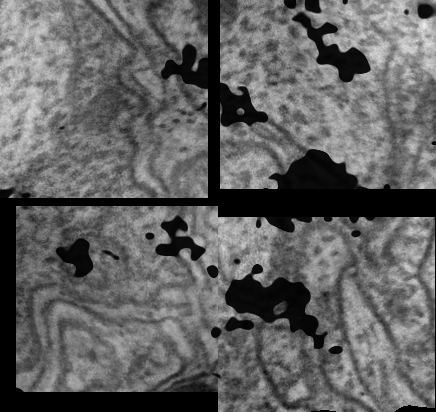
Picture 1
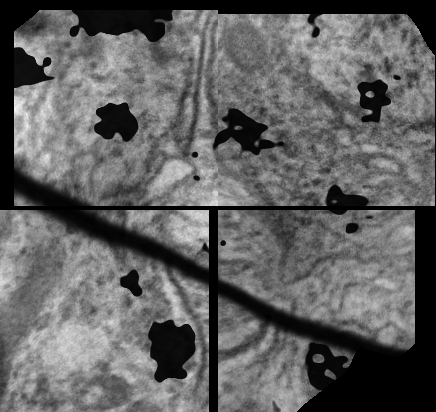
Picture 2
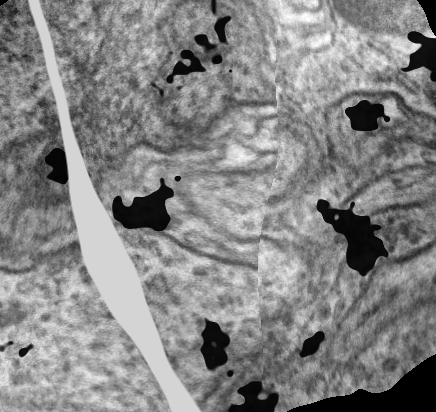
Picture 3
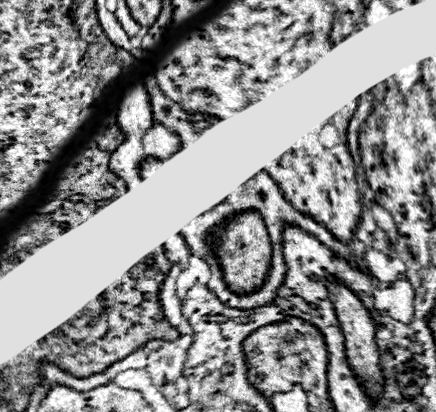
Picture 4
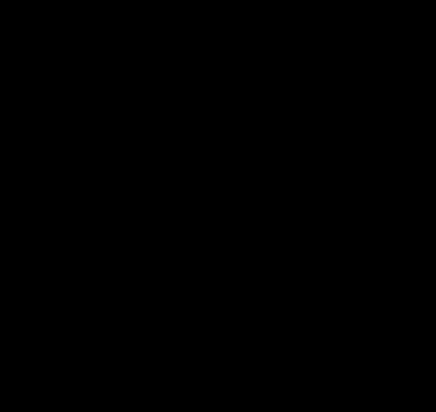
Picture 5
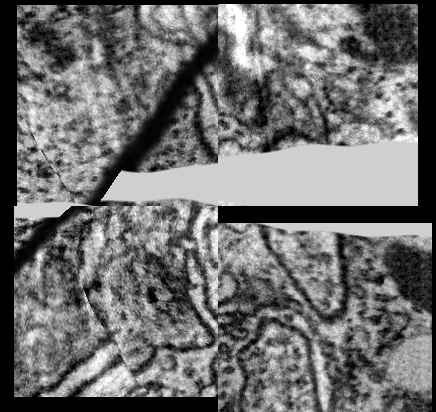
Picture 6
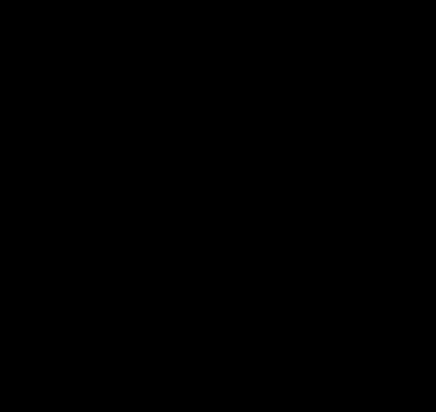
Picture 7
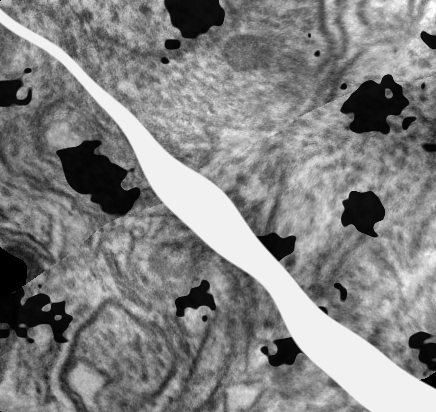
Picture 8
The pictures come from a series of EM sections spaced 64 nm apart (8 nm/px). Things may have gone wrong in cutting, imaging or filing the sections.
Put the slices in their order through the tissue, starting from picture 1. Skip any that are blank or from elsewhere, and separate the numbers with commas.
1, 3, 4, 8, 2, 6

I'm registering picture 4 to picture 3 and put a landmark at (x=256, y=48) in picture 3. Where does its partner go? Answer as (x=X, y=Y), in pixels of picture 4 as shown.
(x=120, y=347)

